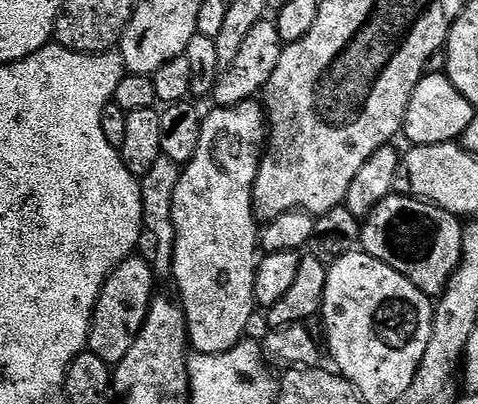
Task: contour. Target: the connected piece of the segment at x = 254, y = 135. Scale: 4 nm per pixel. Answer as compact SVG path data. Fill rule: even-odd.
M252 100L250 102L242 102L236 106L221 106L215 109L212 109L212 114L209 113L203 119L203 127L201 128L201 144L197 144L197 152L193 156L191 162L186 163L182 167L179 179L177 180L176 190L173 192L173 202L172 202L172 222L175 225L175 251L172 256L172 274L173 285L175 284L176 288L179 289L179 294L177 293L178 301L181 303L183 308L183 315L187 321L187 340L190 346L190 349L197 354L215 354L221 352L229 352L229 348L233 348L239 342L244 341L245 335L243 334L247 330L247 325L251 322L251 317L254 316L255 310L257 311L257 303L255 300L255 267L257 265L257 251L259 250L259 232L260 227L257 225L257 219L255 217L255 201L253 200L253 188L255 187L255 181L257 180L257 172L259 171L259 162L263 159L263 152L265 149L265 143L269 137L269 131L267 128L267 116L264 110L264 107L260 105L258 101Z

